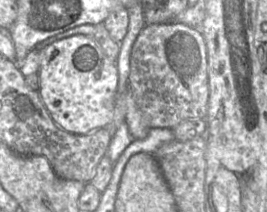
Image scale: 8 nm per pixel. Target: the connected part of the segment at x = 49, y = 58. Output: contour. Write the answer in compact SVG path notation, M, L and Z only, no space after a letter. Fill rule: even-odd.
M74 35L40 51L40 98L61 129L87 135L106 127L114 118L119 75L116 59L108 58L90 36Z

